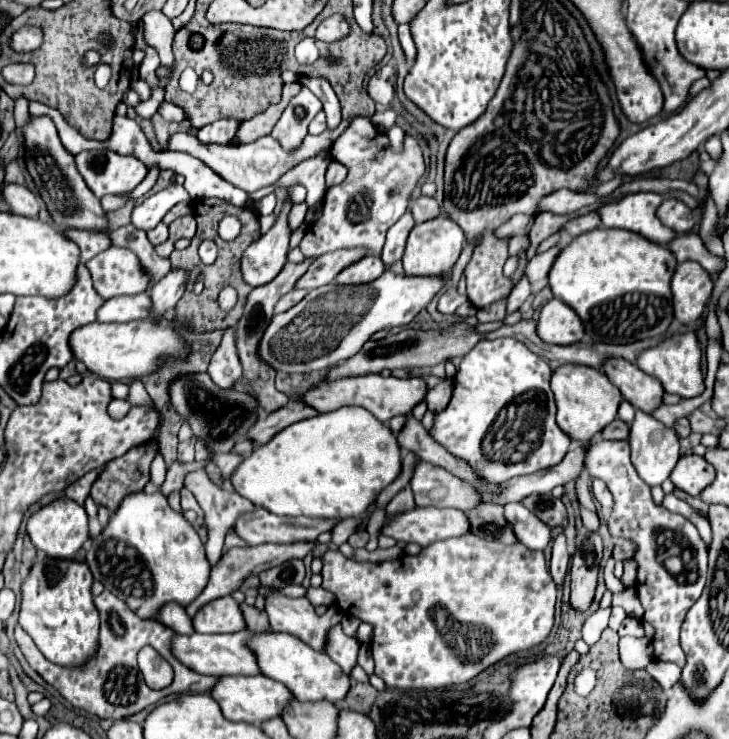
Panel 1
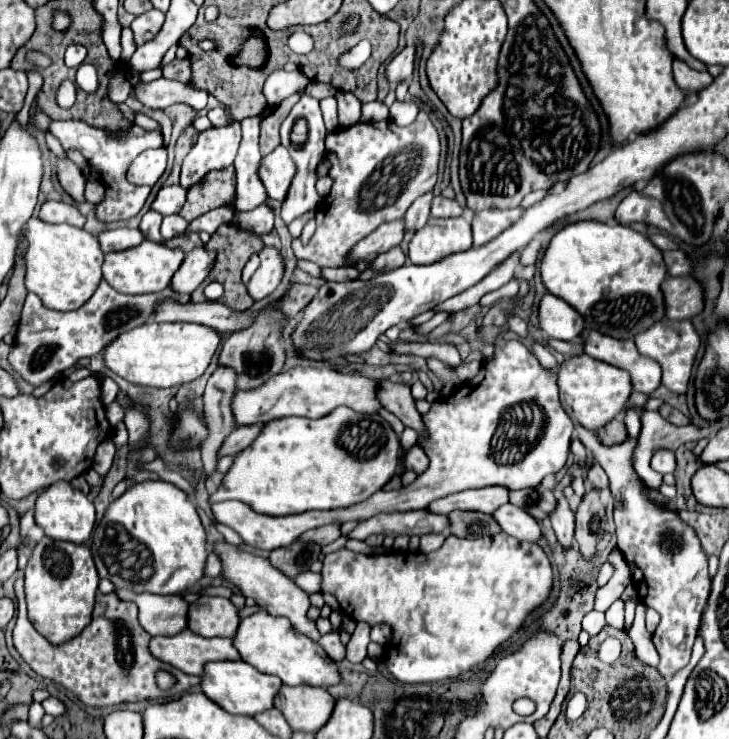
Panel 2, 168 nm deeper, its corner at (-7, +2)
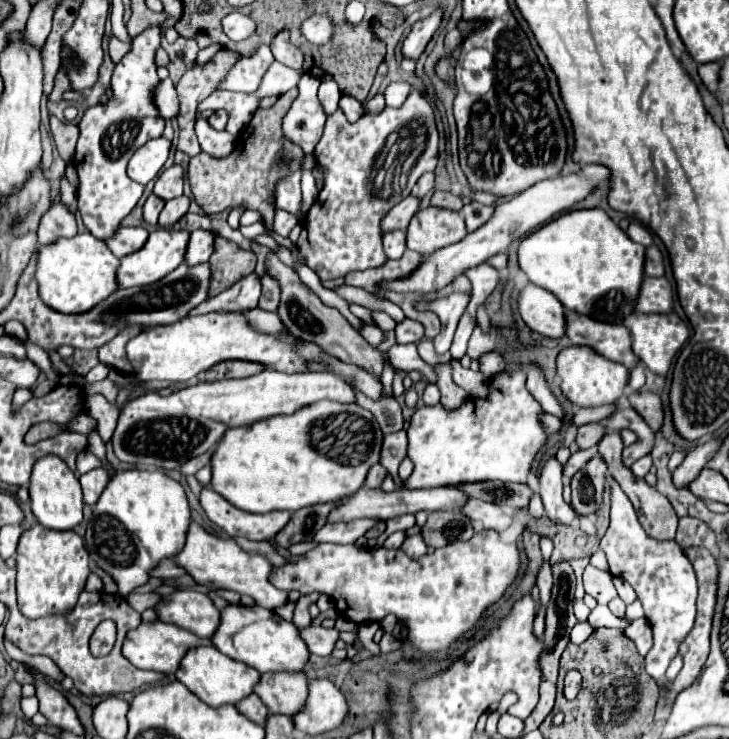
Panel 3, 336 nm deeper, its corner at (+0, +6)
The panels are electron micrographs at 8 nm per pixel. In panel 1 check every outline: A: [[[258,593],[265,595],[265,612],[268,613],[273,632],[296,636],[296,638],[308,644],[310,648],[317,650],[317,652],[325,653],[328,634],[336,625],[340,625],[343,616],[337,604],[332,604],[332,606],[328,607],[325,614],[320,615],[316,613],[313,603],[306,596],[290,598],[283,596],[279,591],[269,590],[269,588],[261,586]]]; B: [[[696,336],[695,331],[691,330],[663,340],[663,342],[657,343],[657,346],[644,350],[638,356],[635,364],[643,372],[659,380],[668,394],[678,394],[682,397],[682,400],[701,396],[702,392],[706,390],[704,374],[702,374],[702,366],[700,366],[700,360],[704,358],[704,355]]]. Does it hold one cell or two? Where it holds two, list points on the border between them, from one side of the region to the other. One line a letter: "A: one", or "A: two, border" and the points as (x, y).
A: one
B: one

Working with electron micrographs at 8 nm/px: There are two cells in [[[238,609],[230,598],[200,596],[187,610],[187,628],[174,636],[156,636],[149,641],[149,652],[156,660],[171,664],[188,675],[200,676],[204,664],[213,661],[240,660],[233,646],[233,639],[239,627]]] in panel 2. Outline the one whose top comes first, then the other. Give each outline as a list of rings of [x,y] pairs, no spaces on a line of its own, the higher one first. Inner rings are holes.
[[[200,596],[187,610],[187,628],[205,638],[234,638],[239,627],[238,609],[230,598]]]
[[[185,628],[174,636],[156,636],[149,641],[149,652],[156,660],[171,664],[188,675],[200,676],[204,664],[213,661],[240,660],[233,639],[205,638]]]

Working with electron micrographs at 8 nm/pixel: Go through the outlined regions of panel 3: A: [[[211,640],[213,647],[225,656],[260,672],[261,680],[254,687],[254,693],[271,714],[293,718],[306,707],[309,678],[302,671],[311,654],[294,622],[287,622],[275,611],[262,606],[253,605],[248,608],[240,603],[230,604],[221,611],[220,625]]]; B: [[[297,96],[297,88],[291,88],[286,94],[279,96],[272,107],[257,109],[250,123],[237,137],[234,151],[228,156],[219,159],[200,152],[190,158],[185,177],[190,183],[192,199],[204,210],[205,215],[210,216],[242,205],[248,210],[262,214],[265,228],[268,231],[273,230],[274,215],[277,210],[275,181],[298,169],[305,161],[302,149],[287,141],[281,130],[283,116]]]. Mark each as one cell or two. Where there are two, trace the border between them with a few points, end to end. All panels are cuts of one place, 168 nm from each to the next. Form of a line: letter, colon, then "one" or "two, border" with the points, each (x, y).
A: two, border (301, 672), (266, 671), (261, 674)
B: one

